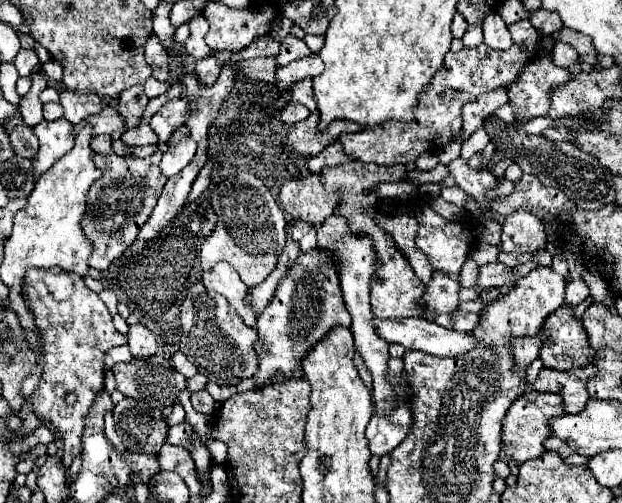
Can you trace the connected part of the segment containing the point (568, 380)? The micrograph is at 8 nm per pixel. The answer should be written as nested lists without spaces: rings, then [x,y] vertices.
[[[586,365],[582,369],[572,369],[572,371],[554,371],[544,367],[534,383],[534,389],[542,393],[562,395],[566,413],[580,413],[584,411],[590,399],[586,383],[594,377],[594,371],[596,371],[594,365]]]

